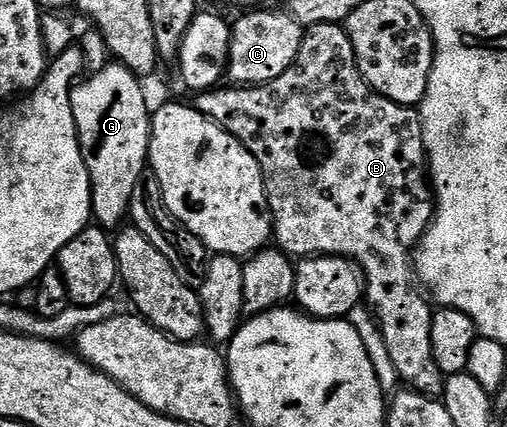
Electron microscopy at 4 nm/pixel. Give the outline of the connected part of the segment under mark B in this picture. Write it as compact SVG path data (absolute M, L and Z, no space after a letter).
M338 22L306 27L301 52L297 52L297 60L293 60L293 64L289 64L289 68L285 68L285 72L281 72L281 76L277 76L277 80L269 80L260 86L231 84L228 87L228 90L216 88L202 91L196 97L199 99L194 99L193 105L204 116L212 118L222 130L232 134L258 160L259 166L263 170L267 206L271 210L273 223L273 238L278 249L295 260L313 258L321 254L335 254L339 258L352 258L363 270L367 281L365 302L379 324L379 334L385 340L387 355L389 360L393 360L393 368L397 372L399 382L406 389L415 390L419 394L425 395L426 398L439 398L443 393L445 375L437 365L437 360L433 360L433 306L428 295L417 285L413 261L415 247L423 239L427 229L431 226L431 219L435 217L435 203L427 169L427 149L423 143L423 125L419 119L418 109L398 106L393 100L378 94L363 79L359 65L355 63L353 44L349 40L346 29Z

